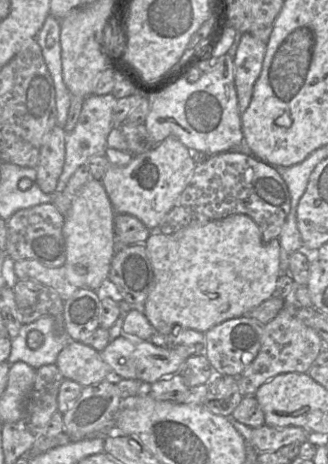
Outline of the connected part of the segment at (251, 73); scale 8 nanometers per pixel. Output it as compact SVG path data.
M244 33L233 58L235 88L241 115L251 102L254 84L262 70L266 44L251 33Z

